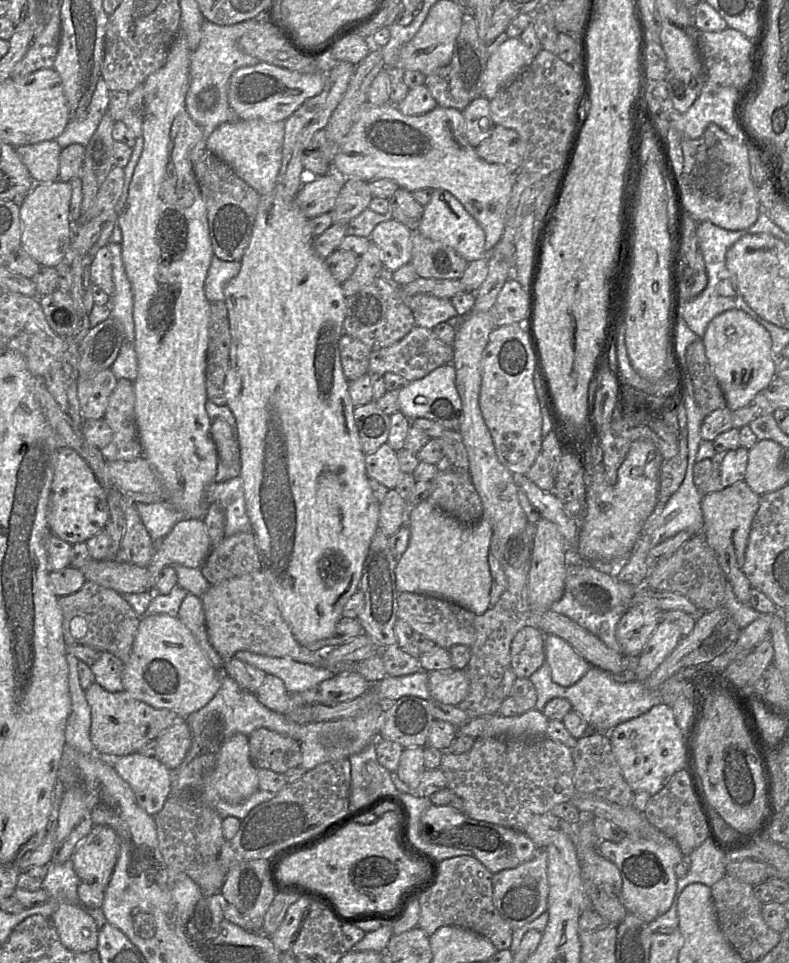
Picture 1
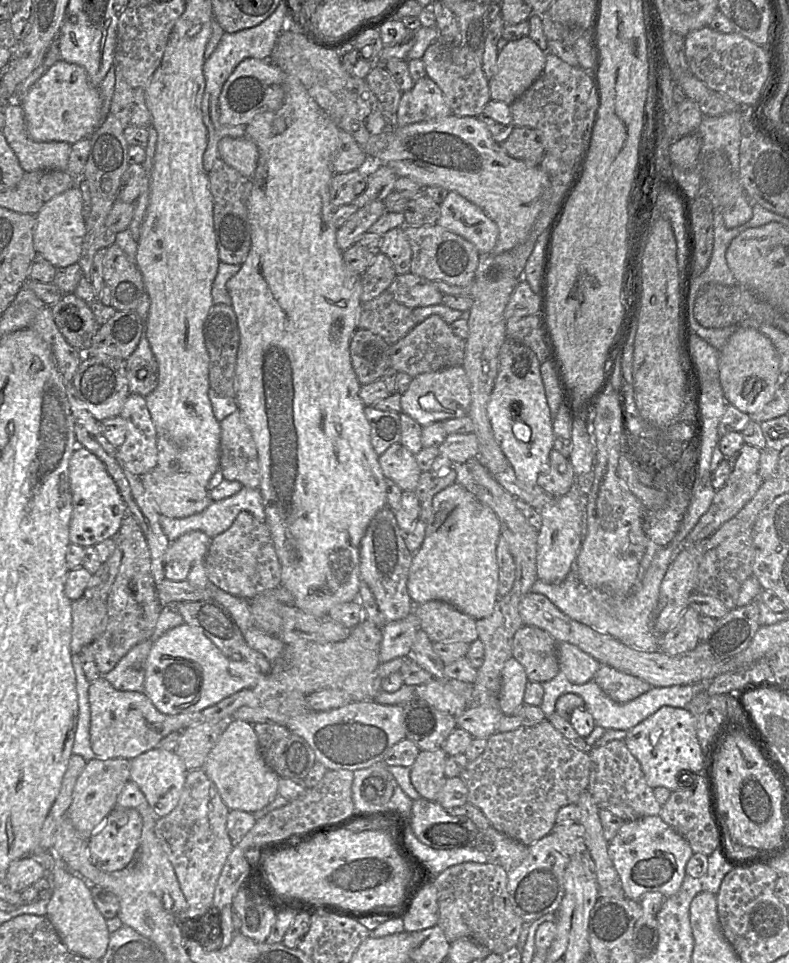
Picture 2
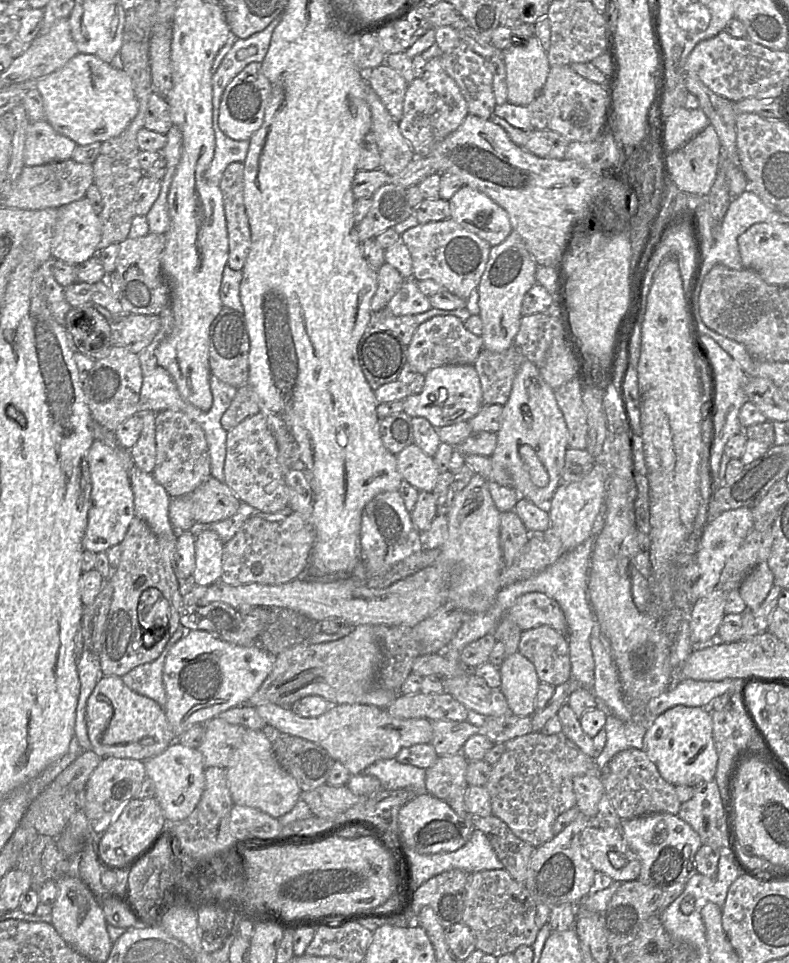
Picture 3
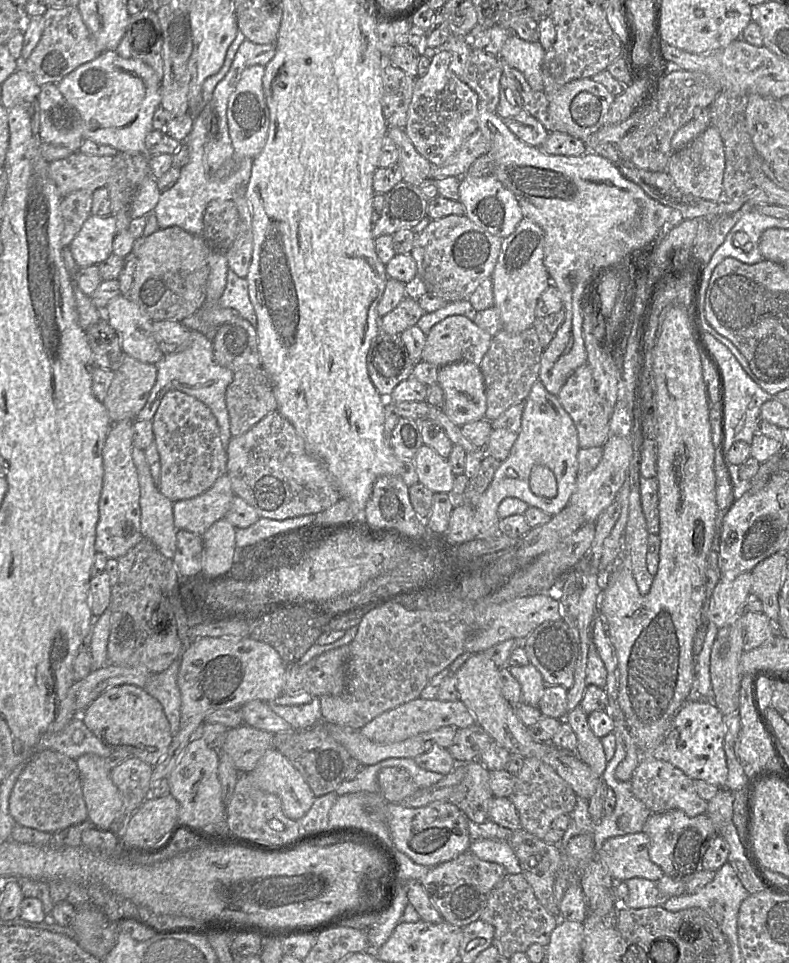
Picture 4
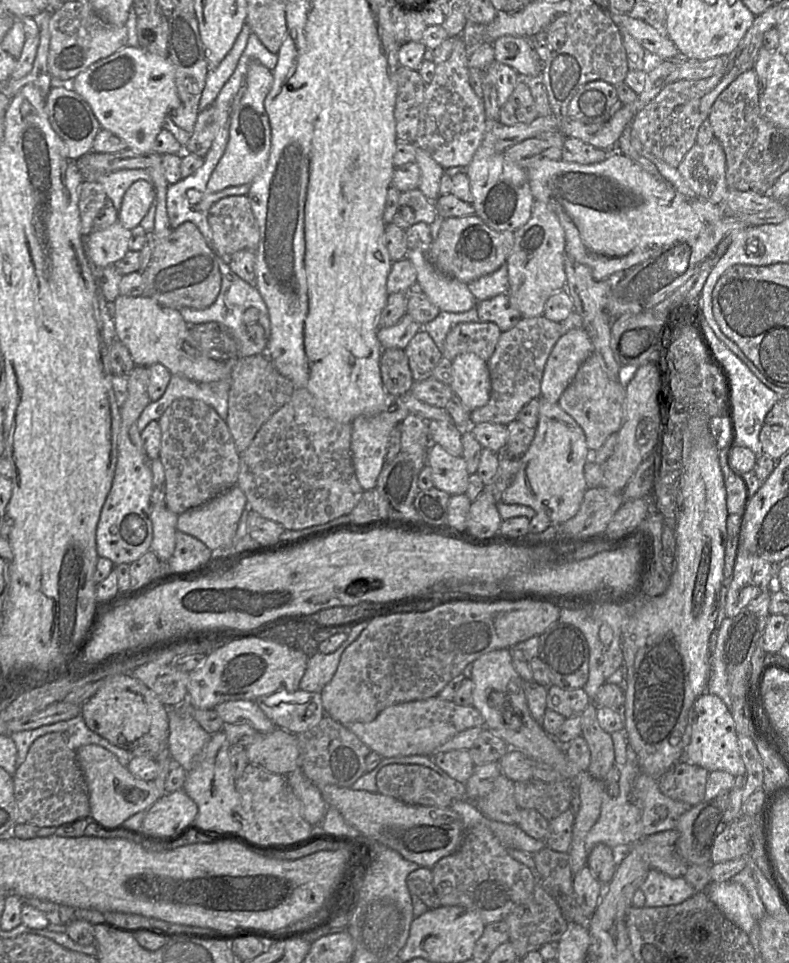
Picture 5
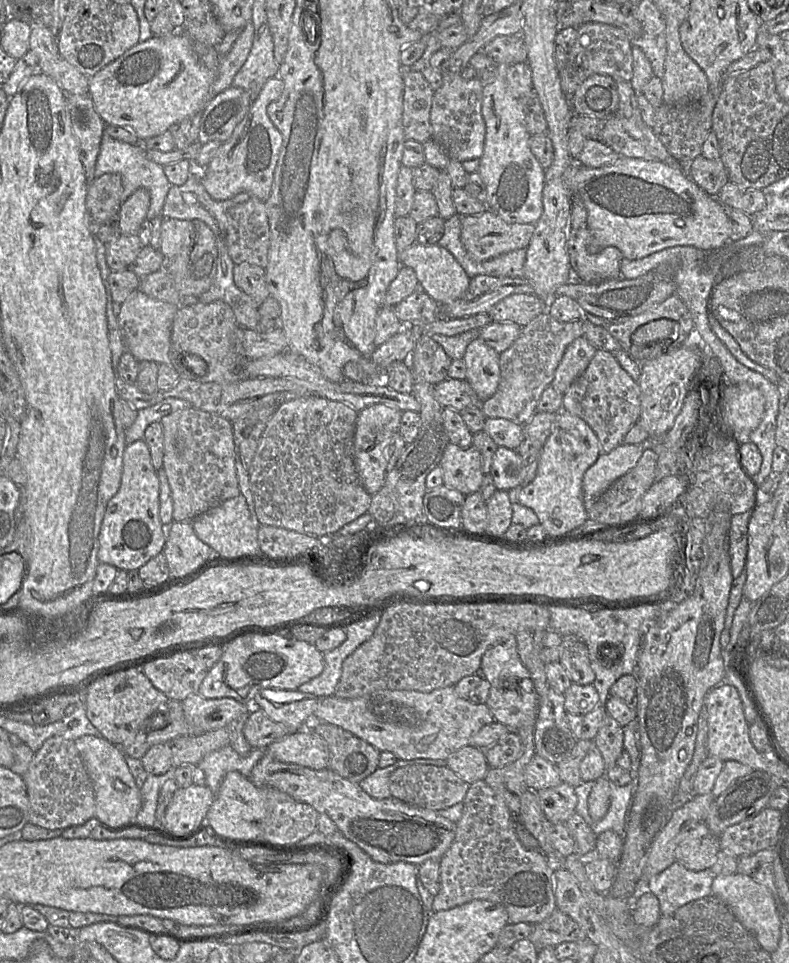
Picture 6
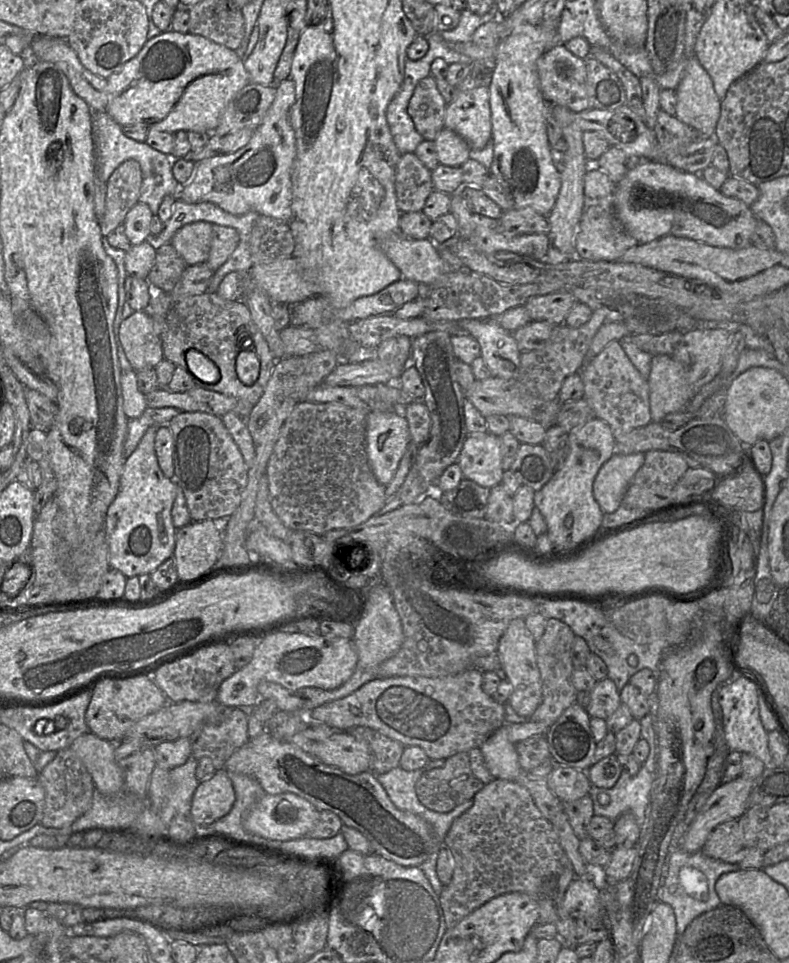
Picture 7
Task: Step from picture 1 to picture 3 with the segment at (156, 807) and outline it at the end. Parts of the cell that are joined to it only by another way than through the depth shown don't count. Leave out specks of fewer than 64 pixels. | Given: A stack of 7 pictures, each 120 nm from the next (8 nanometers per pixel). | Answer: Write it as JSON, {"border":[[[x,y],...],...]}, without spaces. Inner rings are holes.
{"border":[[[171,743],[162,753],[144,762],[147,778],[155,786],[154,798],[159,803],[167,823],[176,823],[187,818],[197,806],[205,788],[206,767],[197,748]]]}

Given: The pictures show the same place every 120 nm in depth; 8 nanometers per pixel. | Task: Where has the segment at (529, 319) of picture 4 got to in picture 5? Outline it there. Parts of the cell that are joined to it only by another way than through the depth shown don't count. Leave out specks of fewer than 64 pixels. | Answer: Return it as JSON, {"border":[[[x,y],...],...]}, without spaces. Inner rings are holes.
{"border":[[[535,200],[528,222],[514,231],[514,245],[506,260],[509,298],[523,318],[543,315],[545,303],[555,292],[565,289],[565,233],[557,216],[539,200]]]}

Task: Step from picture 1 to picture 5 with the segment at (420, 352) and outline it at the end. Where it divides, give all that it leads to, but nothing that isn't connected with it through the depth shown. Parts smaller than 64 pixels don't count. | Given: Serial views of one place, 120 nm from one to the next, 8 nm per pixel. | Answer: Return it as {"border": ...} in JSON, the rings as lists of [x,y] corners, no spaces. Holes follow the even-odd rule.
{"border":[[[492,322],[459,323],[448,332],[442,357],[454,360],[460,354],[474,353],[487,361],[494,353],[501,333]]]}

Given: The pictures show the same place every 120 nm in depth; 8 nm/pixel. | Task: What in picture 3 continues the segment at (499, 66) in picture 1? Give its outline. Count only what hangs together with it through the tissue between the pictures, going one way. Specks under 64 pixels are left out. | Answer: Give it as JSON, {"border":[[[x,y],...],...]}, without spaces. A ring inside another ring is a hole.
{"border":[[[532,37],[502,51],[506,69],[507,100],[527,106],[540,94],[550,70],[547,52]]]}

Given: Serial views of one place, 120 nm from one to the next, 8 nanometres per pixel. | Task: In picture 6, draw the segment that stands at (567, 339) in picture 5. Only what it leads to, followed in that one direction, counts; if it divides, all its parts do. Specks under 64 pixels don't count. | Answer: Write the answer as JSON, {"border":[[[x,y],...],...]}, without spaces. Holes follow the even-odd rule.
{"border":[[[584,336],[576,338],[566,348],[555,370],[551,386],[564,395],[574,381],[584,373],[596,350]]]}

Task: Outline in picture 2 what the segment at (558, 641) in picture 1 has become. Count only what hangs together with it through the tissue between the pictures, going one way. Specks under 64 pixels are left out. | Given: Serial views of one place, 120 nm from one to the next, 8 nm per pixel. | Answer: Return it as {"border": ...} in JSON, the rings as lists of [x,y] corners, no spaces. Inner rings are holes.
{"border":[[[557,642],[560,672],[573,684],[593,680],[600,663],[591,655],[568,642]]]}

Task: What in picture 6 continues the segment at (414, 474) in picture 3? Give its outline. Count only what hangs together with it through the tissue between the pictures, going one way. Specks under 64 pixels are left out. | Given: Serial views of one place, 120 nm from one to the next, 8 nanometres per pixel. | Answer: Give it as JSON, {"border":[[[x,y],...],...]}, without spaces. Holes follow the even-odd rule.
{"border":[[[449,443],[439,466],[443,471],[443,486],[456,489],[464,495],[479,491],[484,473],[481,454],[474,447],[462,449]]]}

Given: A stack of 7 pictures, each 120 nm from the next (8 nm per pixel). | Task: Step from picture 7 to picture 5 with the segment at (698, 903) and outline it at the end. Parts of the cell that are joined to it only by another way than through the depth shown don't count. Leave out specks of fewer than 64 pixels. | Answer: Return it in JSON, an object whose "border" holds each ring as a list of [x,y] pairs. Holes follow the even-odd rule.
{"border":[[[651,869],[640,890],[645,895],[645,907],[662,907],[684,902],[695,893],[683,877],[670,877]]]}

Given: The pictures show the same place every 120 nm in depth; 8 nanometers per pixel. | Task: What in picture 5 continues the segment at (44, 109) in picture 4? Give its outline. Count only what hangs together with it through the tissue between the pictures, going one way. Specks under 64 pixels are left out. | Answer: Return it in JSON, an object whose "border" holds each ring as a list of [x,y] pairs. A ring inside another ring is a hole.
{"border":[[[55,83],[46,97],[46,112],[53,130],[64,142],[68,157],[77,160],[92,151],[95,136],[101,129],[100,123],[89,104],[68,83]]]}

